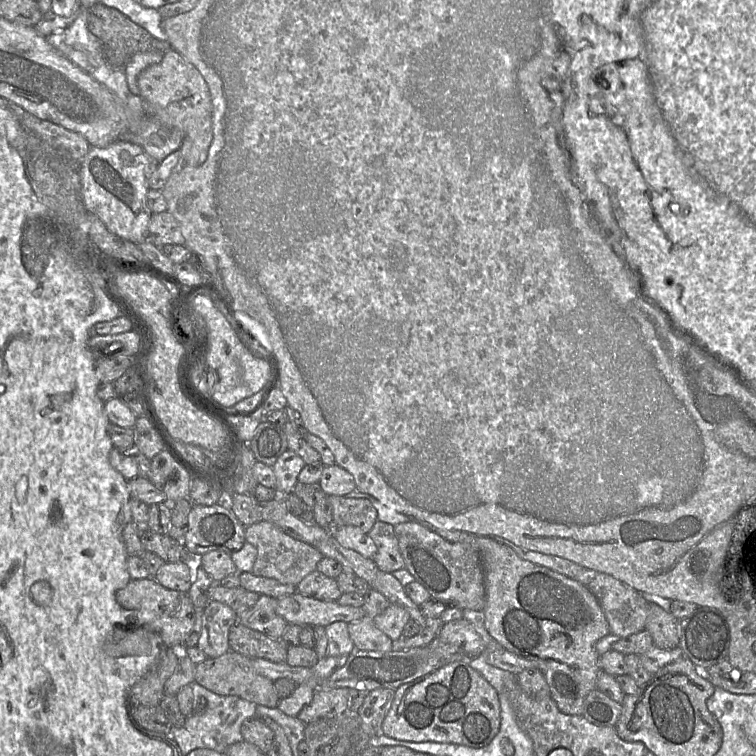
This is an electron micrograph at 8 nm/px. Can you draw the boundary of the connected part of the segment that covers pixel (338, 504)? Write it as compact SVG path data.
M328 496L332 508L332 527L355 526L368 534L377 519L373 505L363 498Z

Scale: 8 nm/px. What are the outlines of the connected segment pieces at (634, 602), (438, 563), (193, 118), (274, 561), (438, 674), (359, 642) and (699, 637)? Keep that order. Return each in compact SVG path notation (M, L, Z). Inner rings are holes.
M587 568L581 569L573 579L586 586L597 598L609 623L611 634L621 638L646 630L648 601L637 590L607 573Z
M419 520L394 526L405 569L435 599L454 604L460 609L484 610L486 605L485 577L481 556L466 543L452 543L431 531Z
M168 49L160 63L146 68L139 74L137 83L140 90L139 96L146 103L146 114L151 118L156 118L165 127L181 130L185 137L193 142L191 161L194 165L204 163L213 138L212 102L207 83L200 72L178 52Z
M260 521L245 527L245 541L257 550L252 574L275 579L282 584L297 586L308 574L317 569L317 564L324 557L315 547L292 538L268 521Z
M461 659L398 687L380 734L410 742L431 741L482 748L497 735L500 723L497 691L469 665L469 659Z
M365 616L360 621L348 623L348 632L355 649L380 652L389 652L394 649L394 641L378 629L369 616Z
M698 607L690 616L680 620L679 648L700 671L728 659L730 650L730 631L719 610L709 607Z

